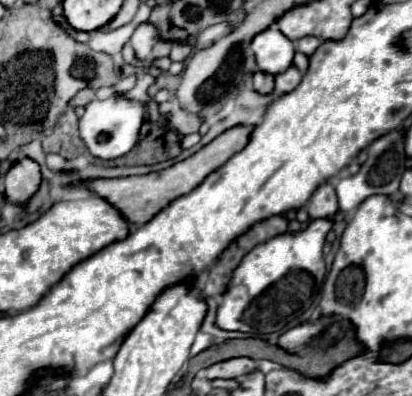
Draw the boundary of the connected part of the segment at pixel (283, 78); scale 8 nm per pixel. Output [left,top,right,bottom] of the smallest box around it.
[274,65,302,95]

